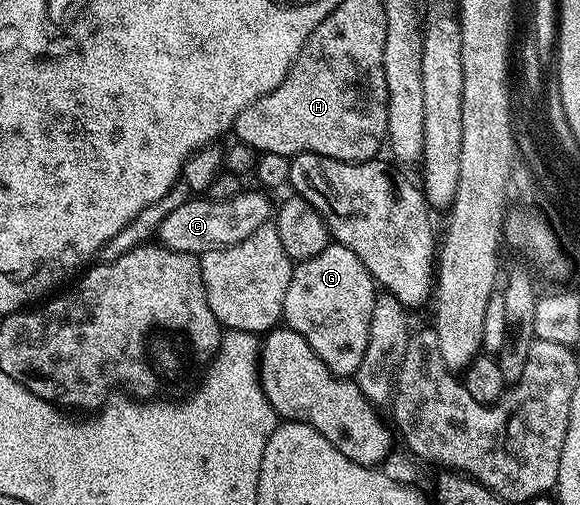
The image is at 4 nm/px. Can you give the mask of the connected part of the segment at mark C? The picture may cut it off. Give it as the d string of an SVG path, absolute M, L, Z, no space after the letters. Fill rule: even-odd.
M242 191L226 201L190 199L163 219L155 237L166 249L200 255L224 245L234 245L247 235L259 231L259 227L270 224L275 213L274 202L269 202L268 192L248 193Z

